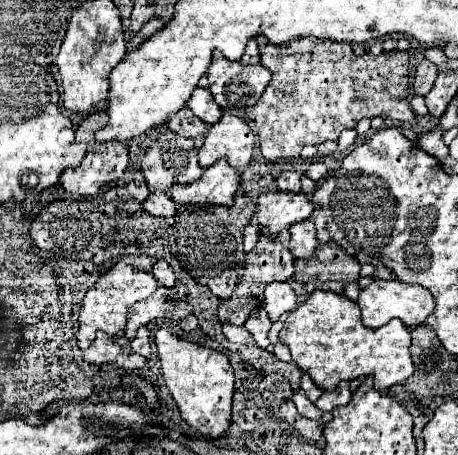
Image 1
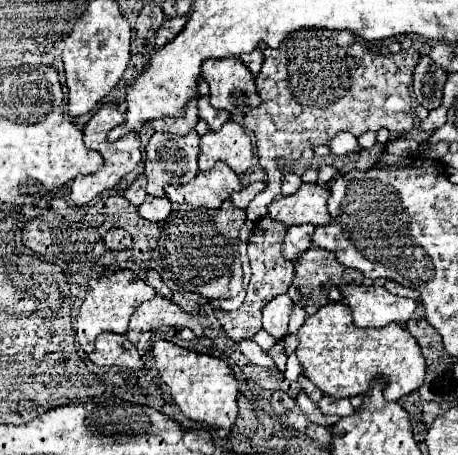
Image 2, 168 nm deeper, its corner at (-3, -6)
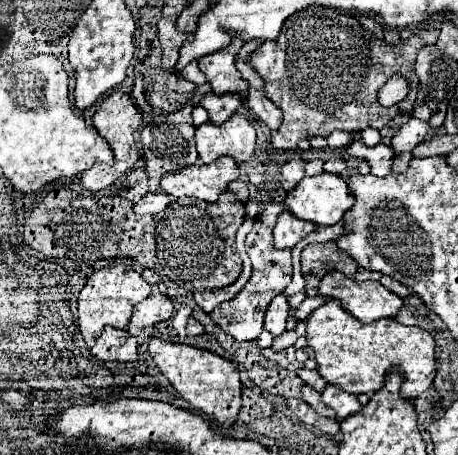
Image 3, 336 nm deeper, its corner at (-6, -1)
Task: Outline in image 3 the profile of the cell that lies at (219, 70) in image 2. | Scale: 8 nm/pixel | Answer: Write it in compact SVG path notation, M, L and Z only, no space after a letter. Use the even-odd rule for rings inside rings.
M233 37L229 47L199 59L199 69L207 75L207 81L211 83L215 95L237 93L243 99L247 99L249 83L241 77L239 69L235 67L235 57L237 57L241 45L243 45L243 39Z

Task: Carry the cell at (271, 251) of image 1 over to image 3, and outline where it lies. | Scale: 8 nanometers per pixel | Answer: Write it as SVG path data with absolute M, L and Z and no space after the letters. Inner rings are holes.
M273 201L271 205L265 205L255 223L251 233L245 239L247 245L247 253L251 257L253 263L253 275L247 281L247 285L243 287L243 291L231 299L221 303L219 307L215 307L215 311L211 313L211 319L225 331L229 333L233 339L237 341L249 341L249 339L257 339L263 331L263 317L265 311L271 303L271 299L279 293L285 291L285 287L291 283L291 273L293 273L293 265L291 265L291 249L275 249L273 245L273 227L275 227L275 219L283 213L283 205Z

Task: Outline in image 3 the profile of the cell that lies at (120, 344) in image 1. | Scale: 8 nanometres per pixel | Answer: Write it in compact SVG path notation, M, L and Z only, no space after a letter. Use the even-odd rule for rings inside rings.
M107 325L95 341L91 355L101 361L137 361L137 339L125 329Z

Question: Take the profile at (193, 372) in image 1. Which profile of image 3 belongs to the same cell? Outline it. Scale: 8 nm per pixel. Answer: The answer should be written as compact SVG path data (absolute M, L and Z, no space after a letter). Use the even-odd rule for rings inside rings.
M157 337L149 341L149 353L157 363L159 371L171 381L171 385L181 393L181 397L191 403L191 407L215 417L225 427L231 427L235 423L237 413L241 409L241 381L235 363L211 351L203 351L191 345L167 343Z

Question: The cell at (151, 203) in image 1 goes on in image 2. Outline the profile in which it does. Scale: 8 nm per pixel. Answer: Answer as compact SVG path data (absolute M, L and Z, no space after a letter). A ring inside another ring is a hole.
M146 196L144 202L138 206L138 214L144 218L144 220L150 220L150 222L162 222L168 218L172 210L172 204L166 196L160 196L160 198L152 198L152 196Z

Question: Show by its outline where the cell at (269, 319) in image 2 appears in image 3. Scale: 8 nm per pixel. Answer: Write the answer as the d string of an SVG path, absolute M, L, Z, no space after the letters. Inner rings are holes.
M281 293L271 301L271 305L269 305L267 313L265 313L265 329L271 331L273 335L281 335L285 331L287 311L289 311L287 297Z

